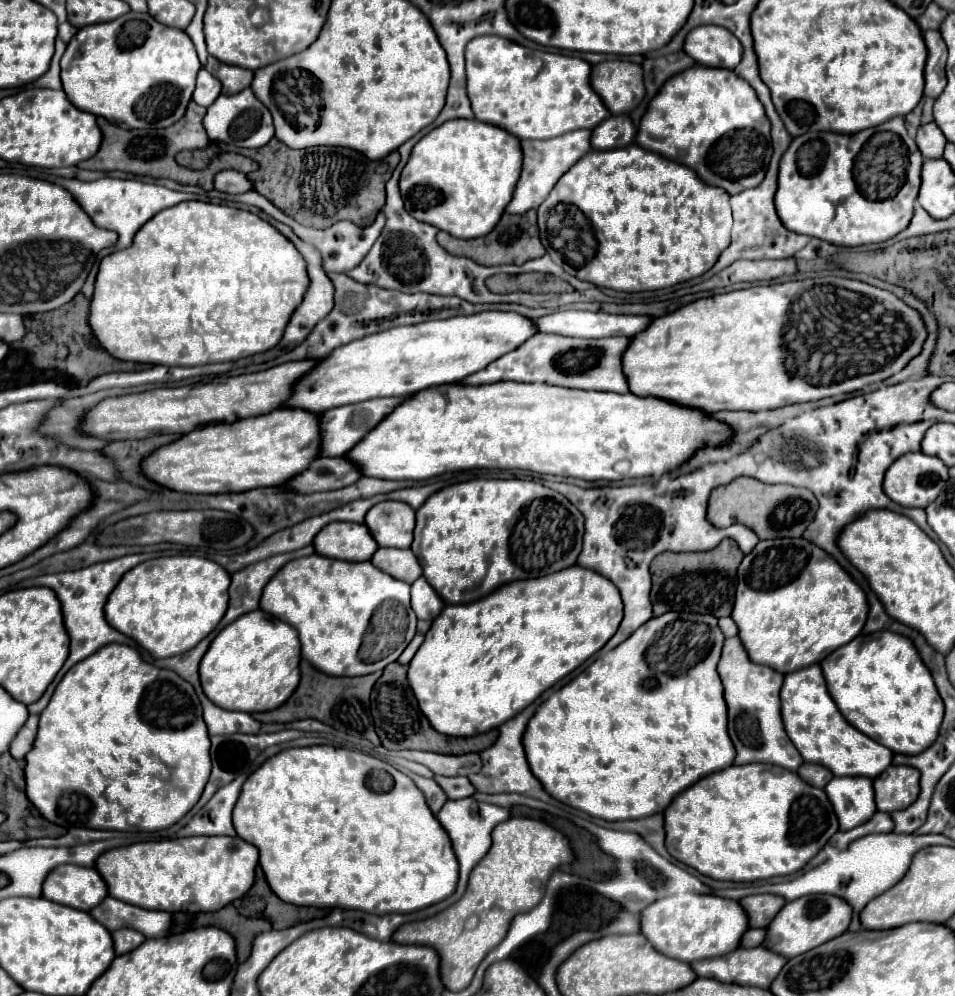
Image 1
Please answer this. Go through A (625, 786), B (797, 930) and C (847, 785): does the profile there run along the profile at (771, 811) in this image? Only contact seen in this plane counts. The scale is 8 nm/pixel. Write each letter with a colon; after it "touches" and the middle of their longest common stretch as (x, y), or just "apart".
A: touches (693, 784)
B: apart
C: touches (832, 807)

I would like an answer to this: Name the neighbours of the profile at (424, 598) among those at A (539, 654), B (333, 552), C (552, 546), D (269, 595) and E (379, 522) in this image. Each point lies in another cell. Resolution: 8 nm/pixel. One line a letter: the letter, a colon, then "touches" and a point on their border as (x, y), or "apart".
A: touches (439, 613)
B: apart
C: touches (434, 589)
D: touches (410, 593)
E: apart

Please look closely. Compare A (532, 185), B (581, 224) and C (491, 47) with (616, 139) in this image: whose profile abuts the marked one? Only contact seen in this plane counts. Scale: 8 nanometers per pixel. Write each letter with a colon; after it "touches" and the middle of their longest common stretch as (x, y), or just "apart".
A: touches (590, 140)
B: touches (613, 149)
C: touches (600, 122)

